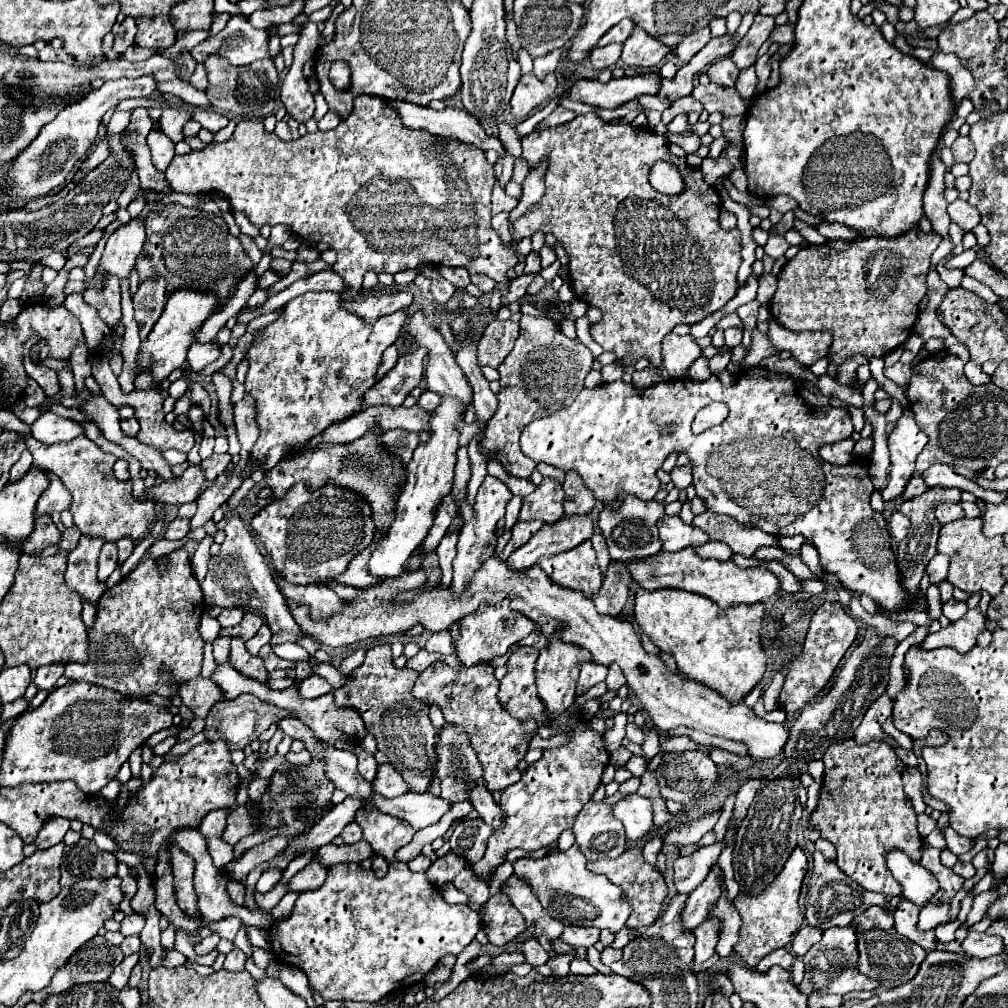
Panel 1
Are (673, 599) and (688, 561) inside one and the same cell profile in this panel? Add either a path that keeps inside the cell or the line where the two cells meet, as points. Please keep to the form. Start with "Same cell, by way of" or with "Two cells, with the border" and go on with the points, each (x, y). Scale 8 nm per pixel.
Two cells, with the border (635, 585), (641, 585), (645, 590), (650, 591), (677, 589), (702, 594), (704, 597), (716, 602), (720, 607), (758, 603)

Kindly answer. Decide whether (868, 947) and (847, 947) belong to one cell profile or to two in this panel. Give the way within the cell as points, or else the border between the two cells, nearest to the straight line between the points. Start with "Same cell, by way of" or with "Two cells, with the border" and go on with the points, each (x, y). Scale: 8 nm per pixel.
Two cells, with the border (852, 923), (852, 925), (857, 925), (857, 946), (859, 951), (857, 968), (863, 976), (866, 976), (871, 980), (877, 981), (879, 990)

